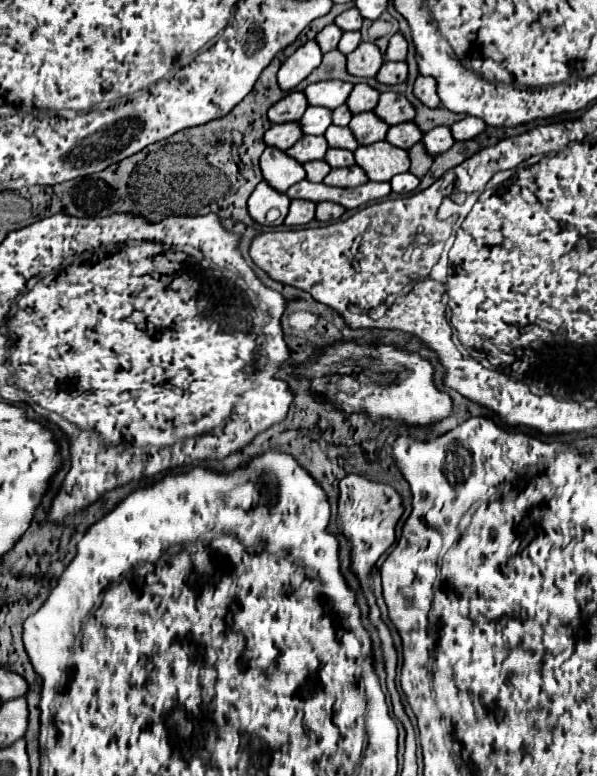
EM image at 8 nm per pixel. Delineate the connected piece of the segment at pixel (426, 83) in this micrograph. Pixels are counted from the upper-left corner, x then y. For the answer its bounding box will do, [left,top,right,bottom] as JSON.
[415,76,441,108]

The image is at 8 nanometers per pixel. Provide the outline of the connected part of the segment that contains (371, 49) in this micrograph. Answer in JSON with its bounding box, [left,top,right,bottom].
[347,42,383,78]

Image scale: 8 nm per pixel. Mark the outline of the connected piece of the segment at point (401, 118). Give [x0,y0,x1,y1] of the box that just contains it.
[375,92,415,126]

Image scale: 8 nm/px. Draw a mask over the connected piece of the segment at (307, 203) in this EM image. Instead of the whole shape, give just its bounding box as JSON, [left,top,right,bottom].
[285,200,315,226]

